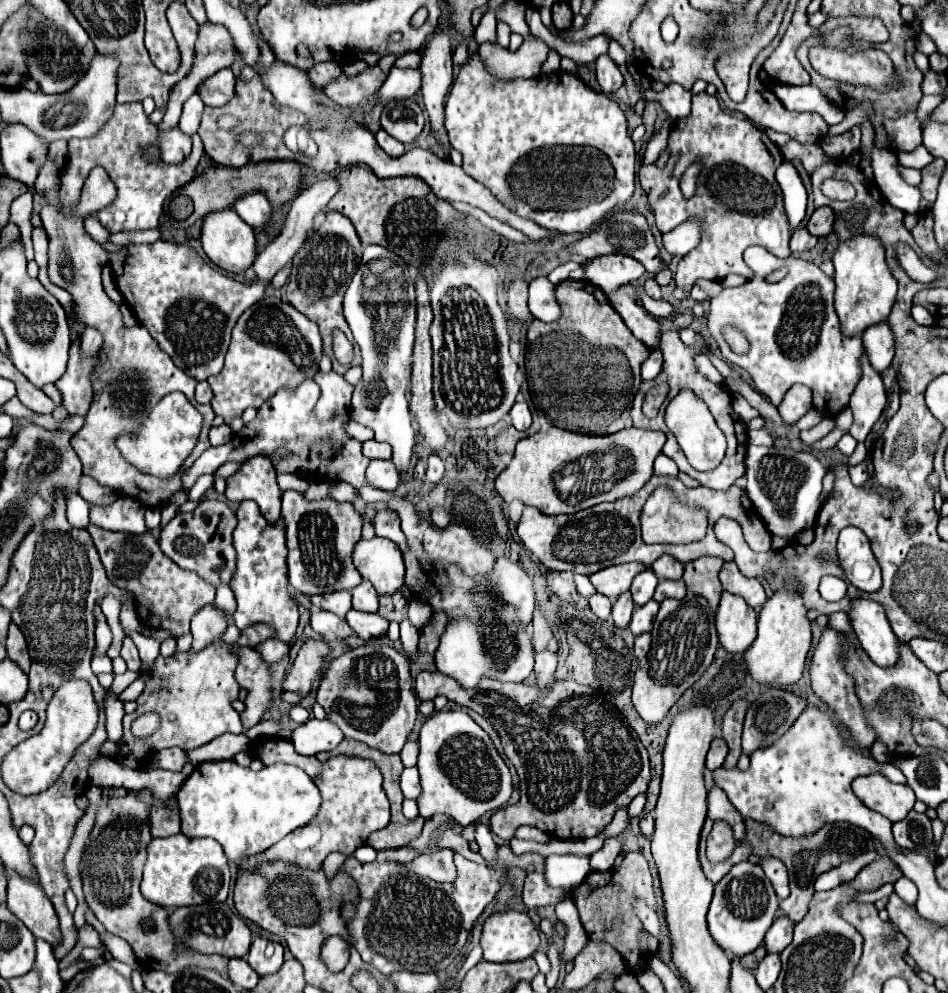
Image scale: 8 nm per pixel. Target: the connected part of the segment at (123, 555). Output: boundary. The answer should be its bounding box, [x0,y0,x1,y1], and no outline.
[86,523,216,635]

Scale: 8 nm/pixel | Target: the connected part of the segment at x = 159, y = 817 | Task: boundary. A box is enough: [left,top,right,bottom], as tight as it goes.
[150,803,180,837]

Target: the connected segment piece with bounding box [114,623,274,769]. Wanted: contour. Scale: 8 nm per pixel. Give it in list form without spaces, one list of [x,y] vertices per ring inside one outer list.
[[[264,623],[250,625],[244,629],[236,643],[226,643],[222,637],[214,639],[212,645],[208,645],[202,651],[196,653],[176,653],[174,657],[158,657],[152,667],[142,671],[142,679],[146,681],[146,687],[142,695],[136,699],[138,709],[136,717],[156,711],[162,717],[162,727],[158,733],[154,733],[148,739],[134,739],[128,735],[128,727],[132,721],[132,715],[124,717],[124,735],[118,741],[118,751],[114,759],[130,769],[144,769],[150,763],[152,753],[168,749],[168,747],[182,747],[186,751],[202,747],[210,743],[212,739],[224,735],[224,733],[244,733],[244,725],[240,721],[240,715],[234,711],[232,701],[238,699],[238,695],[232,695],[232,687],[240,687],[234,671],[238,665],[238,657],[234,649],[238,647],[252,647],[256,649],[260,643],[264,643],[268,637],[274,637],[274,629],[270,629]]]

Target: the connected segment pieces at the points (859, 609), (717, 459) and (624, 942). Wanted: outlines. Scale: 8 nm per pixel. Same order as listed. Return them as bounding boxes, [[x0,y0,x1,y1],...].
[[850,599,900,665],[666,389,726,471],[498,845,656,973]]

